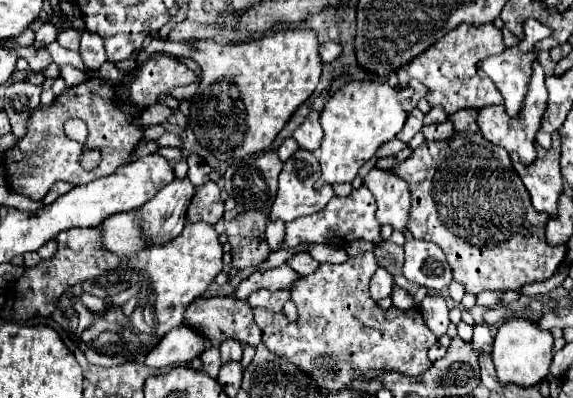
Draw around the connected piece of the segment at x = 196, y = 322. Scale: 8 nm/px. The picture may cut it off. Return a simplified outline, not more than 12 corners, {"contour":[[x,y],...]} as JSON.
{"contour":[[196,298],[184,324],[214,346],[234,338],[260,344],[248,302]]}

